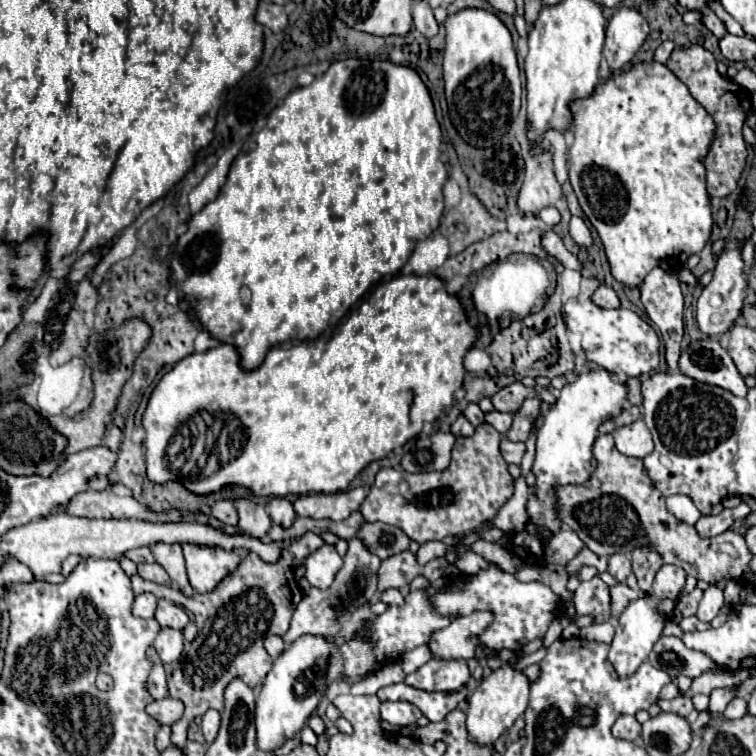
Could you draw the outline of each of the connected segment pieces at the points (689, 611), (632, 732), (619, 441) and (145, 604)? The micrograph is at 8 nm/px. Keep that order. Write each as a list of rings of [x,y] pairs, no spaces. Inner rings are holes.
[[[694,588],[690,594],[686,594],[680,602],[678,602],[678,610],[682,612],[682,616],[692,616],[698,610],[698,602],[702,598],[702,590]]]
[[[620,716],[612,726],[612,734],[622,740],[636,740],[640,736],[640,728],[642,726],[634,716]]]
[[[636,420],[628,426],[620,426],[612,432],[614,440],[616,440],[616,448],[624,454],[624,456],[634,456],[634,458],[646,458],[652,450],[652,436],[648,432],[648,428],[644,426],[642,420]]]
[[[140,594],[140,596],[136,596],[134,606],[132,606],[132,614],[138,616],[138,618],[154,618],[156,602],[158,602],[158,598],[154,594]]]

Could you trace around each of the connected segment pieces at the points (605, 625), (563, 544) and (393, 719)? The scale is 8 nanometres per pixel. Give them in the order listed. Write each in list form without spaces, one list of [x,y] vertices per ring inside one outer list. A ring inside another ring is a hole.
[[[600,622],[600,624],[592,624],[588,628],[580,630],[580,636],[586,640],[596,640],[596,642],[604,642],[610,644],[614,638],[614,626],[612,622]]]
[[[562,528],[548,542],[544,560],[546,562],[566,562],[568,564],[582,548],[584,548],[584,542],[578,538],[578,534],[574,530]]]
[[[400,700],[398,702],[382,702],[380,714],[382,714],[384,722],[388,722],[392,726],[400,726],[400,728],[414,724],[422,716],[422,712],[414,704],[400,702]]]

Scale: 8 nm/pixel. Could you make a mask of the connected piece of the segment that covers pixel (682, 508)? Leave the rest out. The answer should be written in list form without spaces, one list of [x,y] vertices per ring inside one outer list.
[[[674,494],[666,498],[666,506],[668,510],[682,522],[686,524],[696,524],[696,520],[700,518],[698,508],[694,506],[694,502],[690,498],[686,498],[686,494]]]

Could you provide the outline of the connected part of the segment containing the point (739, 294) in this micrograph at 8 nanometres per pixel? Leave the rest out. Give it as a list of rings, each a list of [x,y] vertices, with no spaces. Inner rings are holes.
[[[738,248],[724,250],[718,256],[712,282],[708,286],[704,286],[704,290],[702,290],[700,298],[698,298],[698,304],[696,304],[696,322],[698,322],[698,328],[704,334],[708,334],[708,336],[728,332],[730,326],[734,324],[734,320],[740,316],[740,310],[744,306],[744,298],[746,298],[746,288],[748,288],[748,282],[746,282],[746,276],[742,272],[740,250]]]

